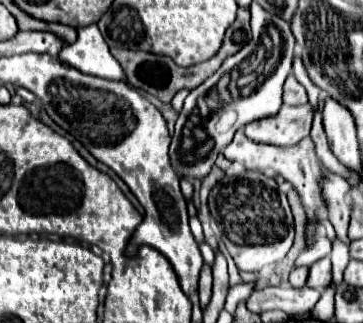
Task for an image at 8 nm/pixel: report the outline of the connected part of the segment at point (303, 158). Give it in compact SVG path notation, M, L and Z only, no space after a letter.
M239 129L233 137L233 141L223 149L223 155L229 159L229 161L239 161L243 163L247 169L275 169L279 171L297 191L299 191L299 197L305 205L305 211L309 215L309 239L313 237L313 231L315 231L315 215L317 215L317 209L323 205L323 199L321 199L321 189L319 189L319 175L321 175L321 165L315 157L315 149L313 149L313 141L307 137L303 139L301 143L297 143L295 147L273 147L273 149L263 149L263 151L247 151L245 147L263 147L261 143L255 143L251 141L247 135L245 135L243 129Z

